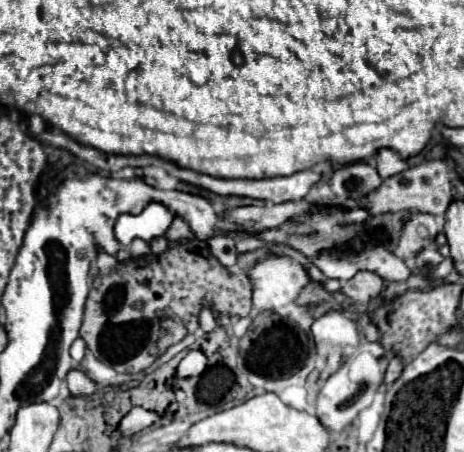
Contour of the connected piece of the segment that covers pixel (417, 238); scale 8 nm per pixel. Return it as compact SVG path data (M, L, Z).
M409 213L405 215L405 219L407 223L403 227L399 247L395 249L397 257L409 259L409 257L417 257L419 251L423 249L437 247L435 237L441 233L441 229L437 227L433 215L429 217L427 213Z

